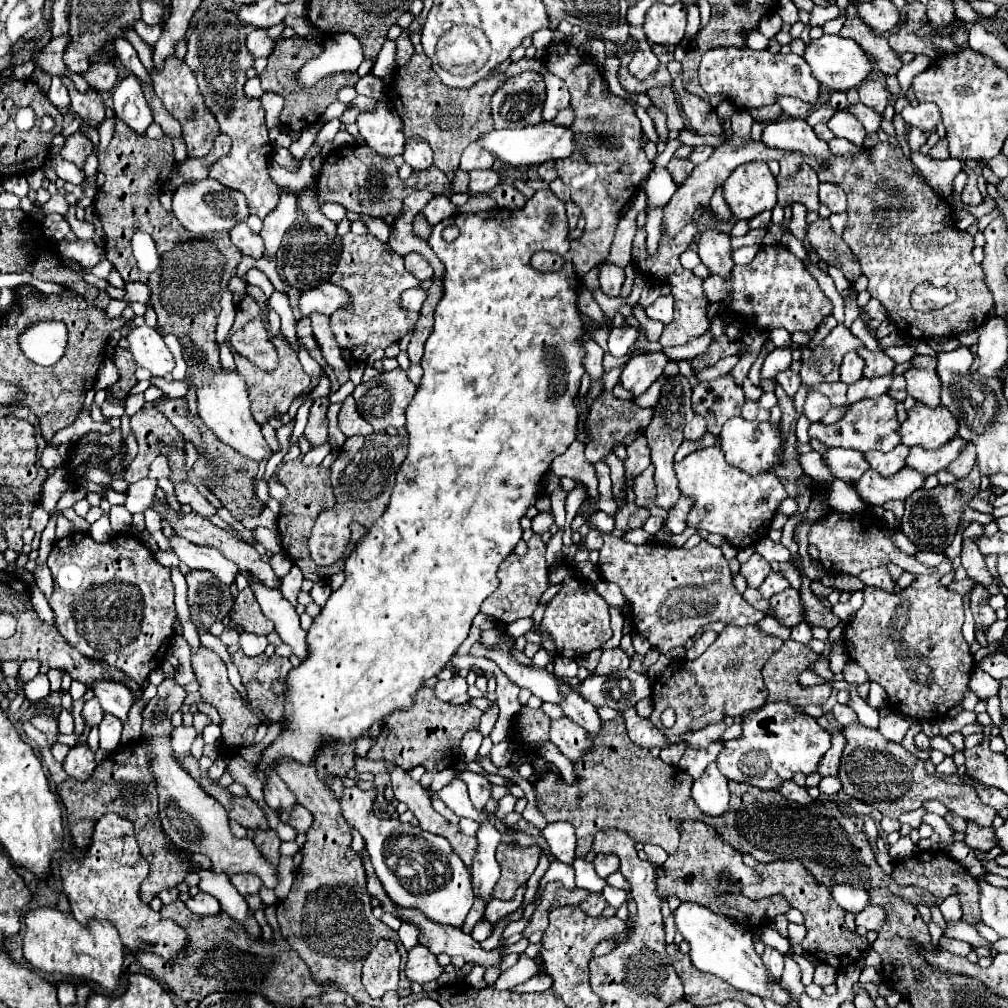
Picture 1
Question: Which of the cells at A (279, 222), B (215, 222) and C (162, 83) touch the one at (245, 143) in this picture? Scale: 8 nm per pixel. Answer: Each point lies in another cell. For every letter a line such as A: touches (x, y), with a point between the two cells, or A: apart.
A: touches (273, 208)
B: touches (232, 188)
C: touches (202, 95)

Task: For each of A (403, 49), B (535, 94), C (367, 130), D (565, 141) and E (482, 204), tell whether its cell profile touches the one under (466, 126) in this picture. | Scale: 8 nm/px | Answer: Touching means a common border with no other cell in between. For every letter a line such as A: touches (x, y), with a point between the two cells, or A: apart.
A: touches (407, 62)
B: touches (491, 106)
C: touches (398, 116)
D: touches (485, 132)
E: apart

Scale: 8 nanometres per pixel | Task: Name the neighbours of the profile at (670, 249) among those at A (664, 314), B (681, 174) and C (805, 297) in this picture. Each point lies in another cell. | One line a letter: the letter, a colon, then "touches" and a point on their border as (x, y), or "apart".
A: touches (673, 309)
B: apart
C: touches (704, 293)

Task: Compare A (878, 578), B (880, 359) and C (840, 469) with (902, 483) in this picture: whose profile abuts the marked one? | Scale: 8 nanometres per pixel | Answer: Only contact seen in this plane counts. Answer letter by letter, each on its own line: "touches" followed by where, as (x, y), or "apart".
A: apart
B: apart
C: touches (860, 477)

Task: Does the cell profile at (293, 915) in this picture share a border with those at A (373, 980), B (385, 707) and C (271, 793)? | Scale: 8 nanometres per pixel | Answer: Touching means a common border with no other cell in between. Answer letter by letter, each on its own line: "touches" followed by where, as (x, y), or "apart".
A: touches (362, 963)
B: touches (292, 760)
C: touches (286, 785)

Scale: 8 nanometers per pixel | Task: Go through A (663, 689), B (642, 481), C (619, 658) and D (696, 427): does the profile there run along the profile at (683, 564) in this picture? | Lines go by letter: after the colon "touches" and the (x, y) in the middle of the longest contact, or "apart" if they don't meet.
A: touches (741, 625)
B: apart
C: apart
D: apart

